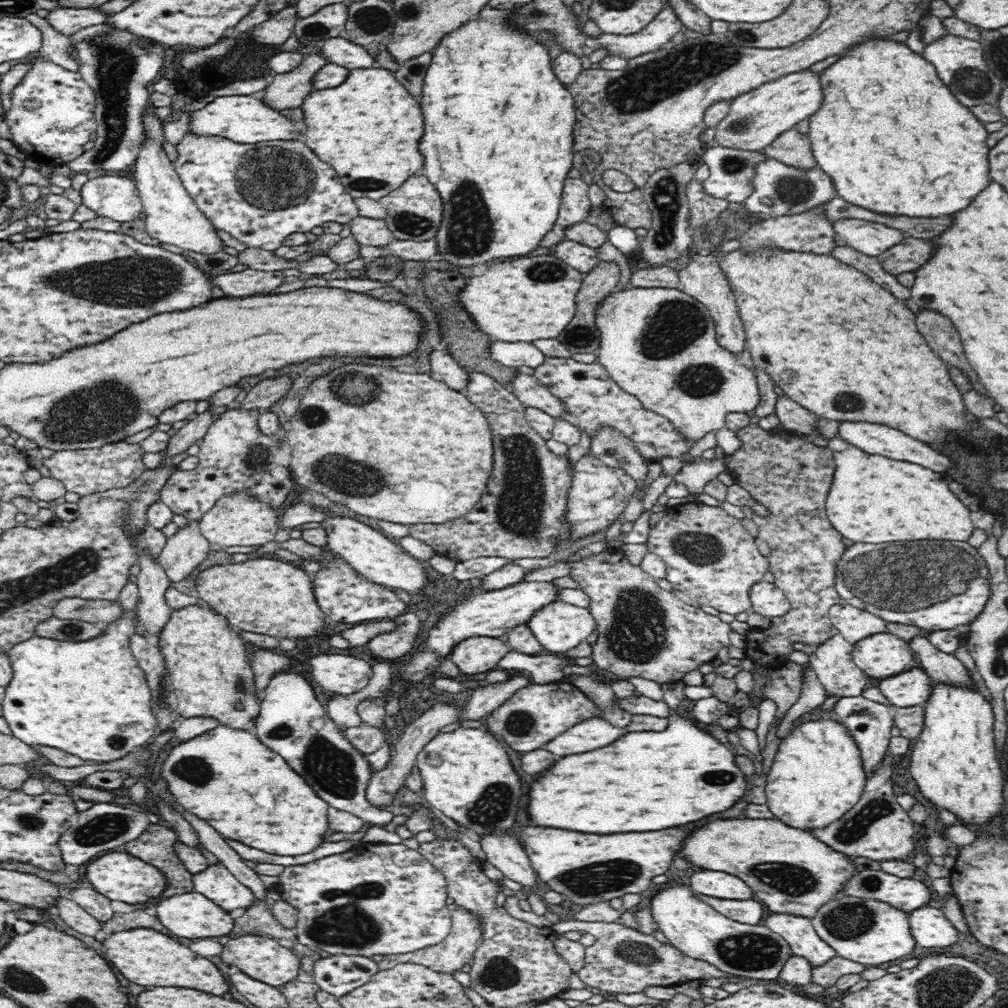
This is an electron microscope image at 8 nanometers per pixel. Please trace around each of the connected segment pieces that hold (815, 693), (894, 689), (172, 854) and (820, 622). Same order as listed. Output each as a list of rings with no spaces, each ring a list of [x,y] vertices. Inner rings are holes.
[[[806,664],[803,671],[804,683],[801,686],[801,695],[780,722],[776,734],[780,739],[787,737],[791,733],[792,722],[796,721],[803,714],[821,706],[830,697],[810,664]]]
[[[914,667],[906,672],[880,679],[878,688],[893,706],[908,708],[926,702],[931,695],[933,684],[927,672]]]
[[[160,823],[150,824],[139,838],[136,838],[131,842],[126,842],[124,852],[134,855],[134,857],[139,858],[139,860],[157,868],[165,877],[167,884],[164,892],[158,894],[156,898],[150,898],[150,900],[142,902],[141,906],[136,906],[136,908],[144,911],[150,904],[158,904],[164,899],[194,891],[193,875],[184,867],[184,864],[180,861],[180,858],[175,851],[175,846],[178,844],[178,841],[179,837],[177,836],[177,833],[165,823]]]
[[[749,424],[735,433],[741,440],[741,447],[732,456],[726,456],[726,467],[736,477],[737,483],[765,510],[764,514],[760,514],[748,504],[741,507],[745,518],[758,525],[759,537],[768,541],[770,556],[767,559],[769,571],[775,576],[773,583],[783,590],[791,604],[791,609],[786,614],[770,618],[771,625],[767,629],[750,628],[746,634],[745,656],[760,666],[766,664],[773,667],[787,661],[788,654],[793,651],[794,642],[803,642],[812,649],[839,634],[831,623],[829,610],[842,602],[834,588],[834,570],[836,562],[847,547],[842,541],[842,535],[830,525],[825,511],[828,491],[835,474],[835,461],[830,448],[814,446],[788,430],[766,431],[758,425]]]

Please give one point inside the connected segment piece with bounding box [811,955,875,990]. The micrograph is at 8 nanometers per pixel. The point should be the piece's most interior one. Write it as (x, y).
(826, 975)

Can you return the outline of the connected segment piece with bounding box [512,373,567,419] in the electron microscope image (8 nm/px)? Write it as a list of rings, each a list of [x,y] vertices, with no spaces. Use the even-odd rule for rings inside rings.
[[[518,373],[512,382],[512,393],[526,406],[538,408],[555,419],[562,419],[567,413],[564,402],[556,399],[535,375]]]

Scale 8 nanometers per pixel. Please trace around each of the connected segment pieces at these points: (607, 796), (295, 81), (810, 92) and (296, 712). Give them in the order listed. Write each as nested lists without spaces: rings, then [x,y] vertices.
[[[683,680],[661,684],[663,701],[669,709],[666,719],[670,722],[664,732],[630,732],[610,746],[604,746],[602,750],[572,754],[558,760],[542,778],[532,784],[528,810],[532,822],[536,826],[552,826],[592,834],[650,832],[684,826],[734,806],[746,794],[746,778],[736,765],[736,754],[729,745],[720,744],[717,738],[676,711],[685,698],[686,686]]]
[[[320,52],[310,53],[291,71],[274,75],[272,84],[264,90],[264,102],[276,110],[302,106],[304,98],[314,92],[314,74],[328,64],[328,59]]]
[[[800,70],[738,95],[731,103],[728,116],[715,128],[715,142],[738,150],[762,151],[779,134],[794,129],[804,119],[814,116],[822,106],[822,86],[816,72]]]
[[[284,671],[274,675],[267,684],[260,701],[260,712],[254,720],[253,732],[264,746],[278,752],[329,807],[350,812],[371,826],[388,825],[394,813],[373,808],[366,799],[366,786],[373,775],[366,754],[354,748],[324,710],[306,679],[294,674],[294,671]]]

